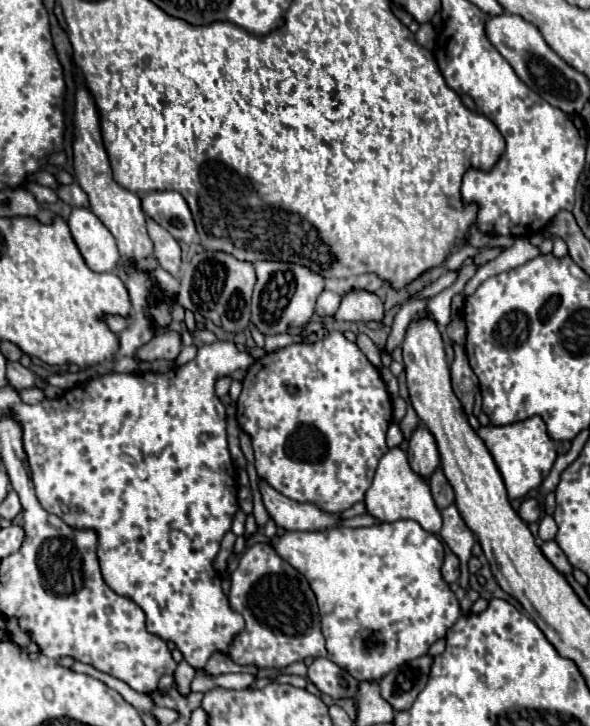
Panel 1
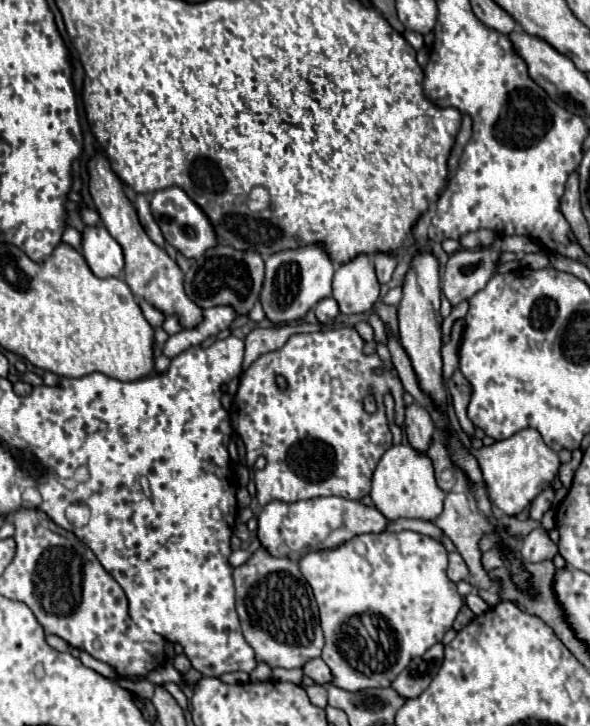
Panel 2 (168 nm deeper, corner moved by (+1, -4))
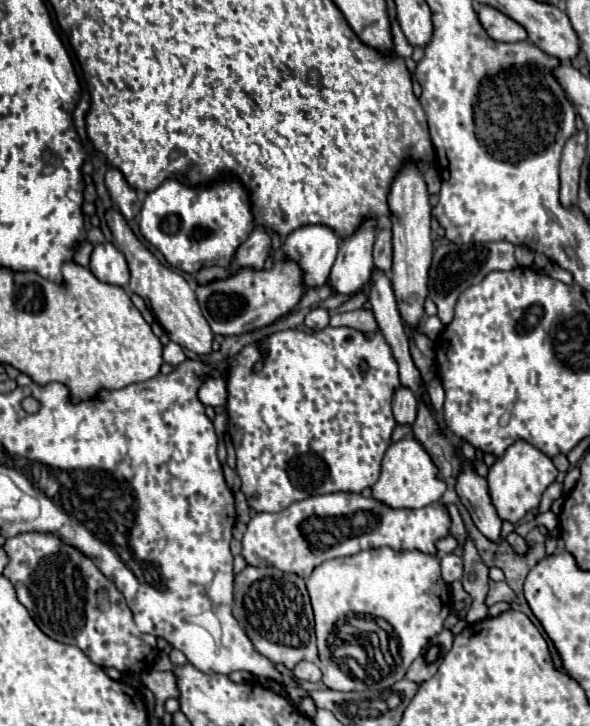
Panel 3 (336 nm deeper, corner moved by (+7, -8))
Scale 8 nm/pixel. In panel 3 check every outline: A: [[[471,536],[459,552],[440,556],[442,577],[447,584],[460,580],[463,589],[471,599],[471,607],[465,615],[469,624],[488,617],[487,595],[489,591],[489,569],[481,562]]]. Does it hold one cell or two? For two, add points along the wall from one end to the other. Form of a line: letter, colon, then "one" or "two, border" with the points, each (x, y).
A: two, border (460, 552), (463, 561), (461, 579)

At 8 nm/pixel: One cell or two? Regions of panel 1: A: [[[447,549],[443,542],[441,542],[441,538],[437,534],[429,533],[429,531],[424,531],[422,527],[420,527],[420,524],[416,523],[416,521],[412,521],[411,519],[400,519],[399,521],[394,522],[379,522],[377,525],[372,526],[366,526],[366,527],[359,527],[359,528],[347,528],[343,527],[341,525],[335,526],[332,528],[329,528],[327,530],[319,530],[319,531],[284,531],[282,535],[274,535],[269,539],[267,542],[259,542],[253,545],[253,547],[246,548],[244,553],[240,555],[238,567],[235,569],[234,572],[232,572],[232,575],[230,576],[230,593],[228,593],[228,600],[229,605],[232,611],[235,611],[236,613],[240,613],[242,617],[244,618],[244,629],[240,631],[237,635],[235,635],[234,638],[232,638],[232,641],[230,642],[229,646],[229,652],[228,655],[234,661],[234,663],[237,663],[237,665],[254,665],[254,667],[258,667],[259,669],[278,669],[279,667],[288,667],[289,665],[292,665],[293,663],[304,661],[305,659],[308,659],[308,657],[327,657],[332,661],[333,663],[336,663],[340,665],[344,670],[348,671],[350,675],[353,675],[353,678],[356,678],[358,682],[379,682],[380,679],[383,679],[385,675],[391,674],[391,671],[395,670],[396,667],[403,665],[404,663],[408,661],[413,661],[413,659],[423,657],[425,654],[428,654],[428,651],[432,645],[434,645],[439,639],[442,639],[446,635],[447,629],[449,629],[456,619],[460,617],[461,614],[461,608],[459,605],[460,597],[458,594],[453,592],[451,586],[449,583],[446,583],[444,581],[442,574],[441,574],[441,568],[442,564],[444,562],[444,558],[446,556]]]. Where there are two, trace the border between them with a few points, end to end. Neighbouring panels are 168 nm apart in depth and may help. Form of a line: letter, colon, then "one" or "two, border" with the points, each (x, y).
A: two, border (268, 541), (275, 552), (289, 562), (305, 578), (314, 593), (327, 656)

